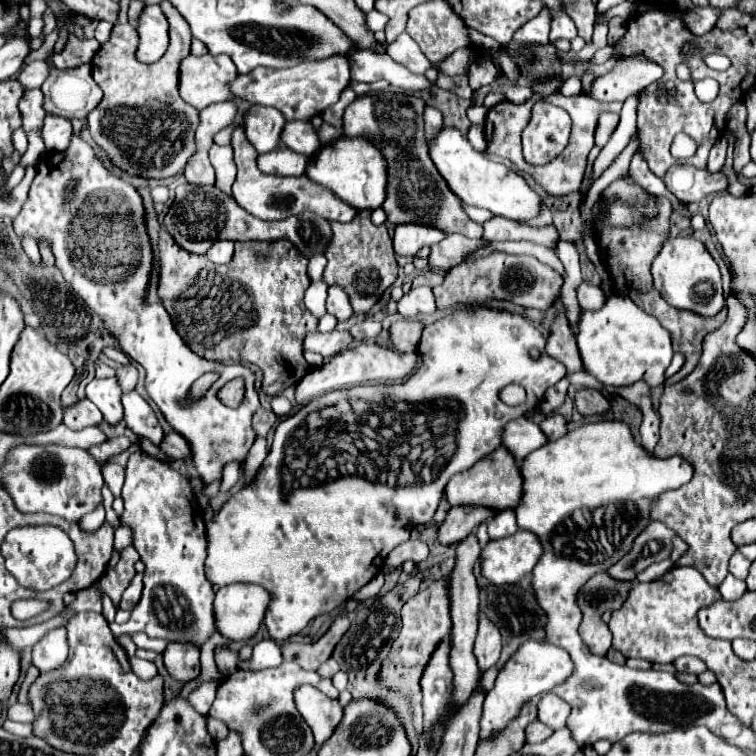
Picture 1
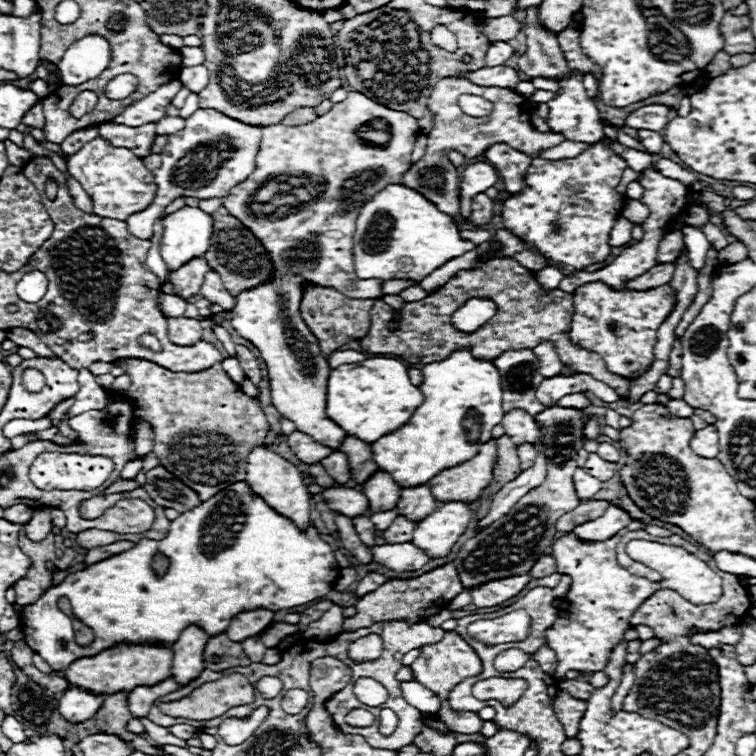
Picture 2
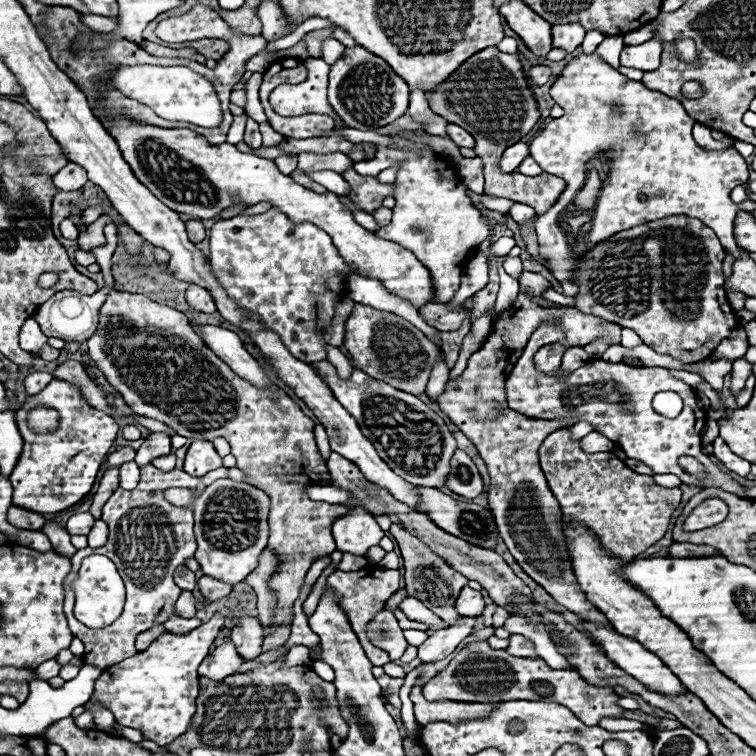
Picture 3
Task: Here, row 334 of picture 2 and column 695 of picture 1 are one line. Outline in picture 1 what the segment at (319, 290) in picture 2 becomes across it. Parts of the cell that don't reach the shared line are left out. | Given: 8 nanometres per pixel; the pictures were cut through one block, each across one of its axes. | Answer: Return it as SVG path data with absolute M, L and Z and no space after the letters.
M658 294L652 296L652 300L634 300L636 306L640 306L644 312L652 314L654 318L658 318L658 322L672 334L672 346L674 346L674 352L682 352L686 356L686 364L682 366L682 370L678 374L674 374L670 380L682 380L684 374L690 374L690 370L694 370L694 366L698 364L700 360L700 354L702 354L702 340L706 334L718 330L724 320L726 320L726 308L722 312L718 312L714 318L704 318L704 316L698 316L698 314L692 314L690 310L678 310L674 306L670 306L666 300L662 300Z

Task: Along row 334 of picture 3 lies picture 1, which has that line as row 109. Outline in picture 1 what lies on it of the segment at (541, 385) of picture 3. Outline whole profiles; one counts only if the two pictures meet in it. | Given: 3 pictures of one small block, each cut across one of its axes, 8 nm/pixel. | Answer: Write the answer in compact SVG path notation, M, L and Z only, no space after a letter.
M544 100L532 106L532 116L522 132L524 158L530 164L546 164L566 148L572 121L562 108Z

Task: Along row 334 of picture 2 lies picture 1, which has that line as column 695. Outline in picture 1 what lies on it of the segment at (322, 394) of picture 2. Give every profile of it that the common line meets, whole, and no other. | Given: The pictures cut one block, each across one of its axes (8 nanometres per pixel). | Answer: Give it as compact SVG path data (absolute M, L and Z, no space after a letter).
M668 238L656 256L652 264L652 278L654 288L662 294L662 298L680 310L692 310L700 316L716 316L724 308L724 296L722 296L722 278L718 264L708 254L706 246L692 238Z

